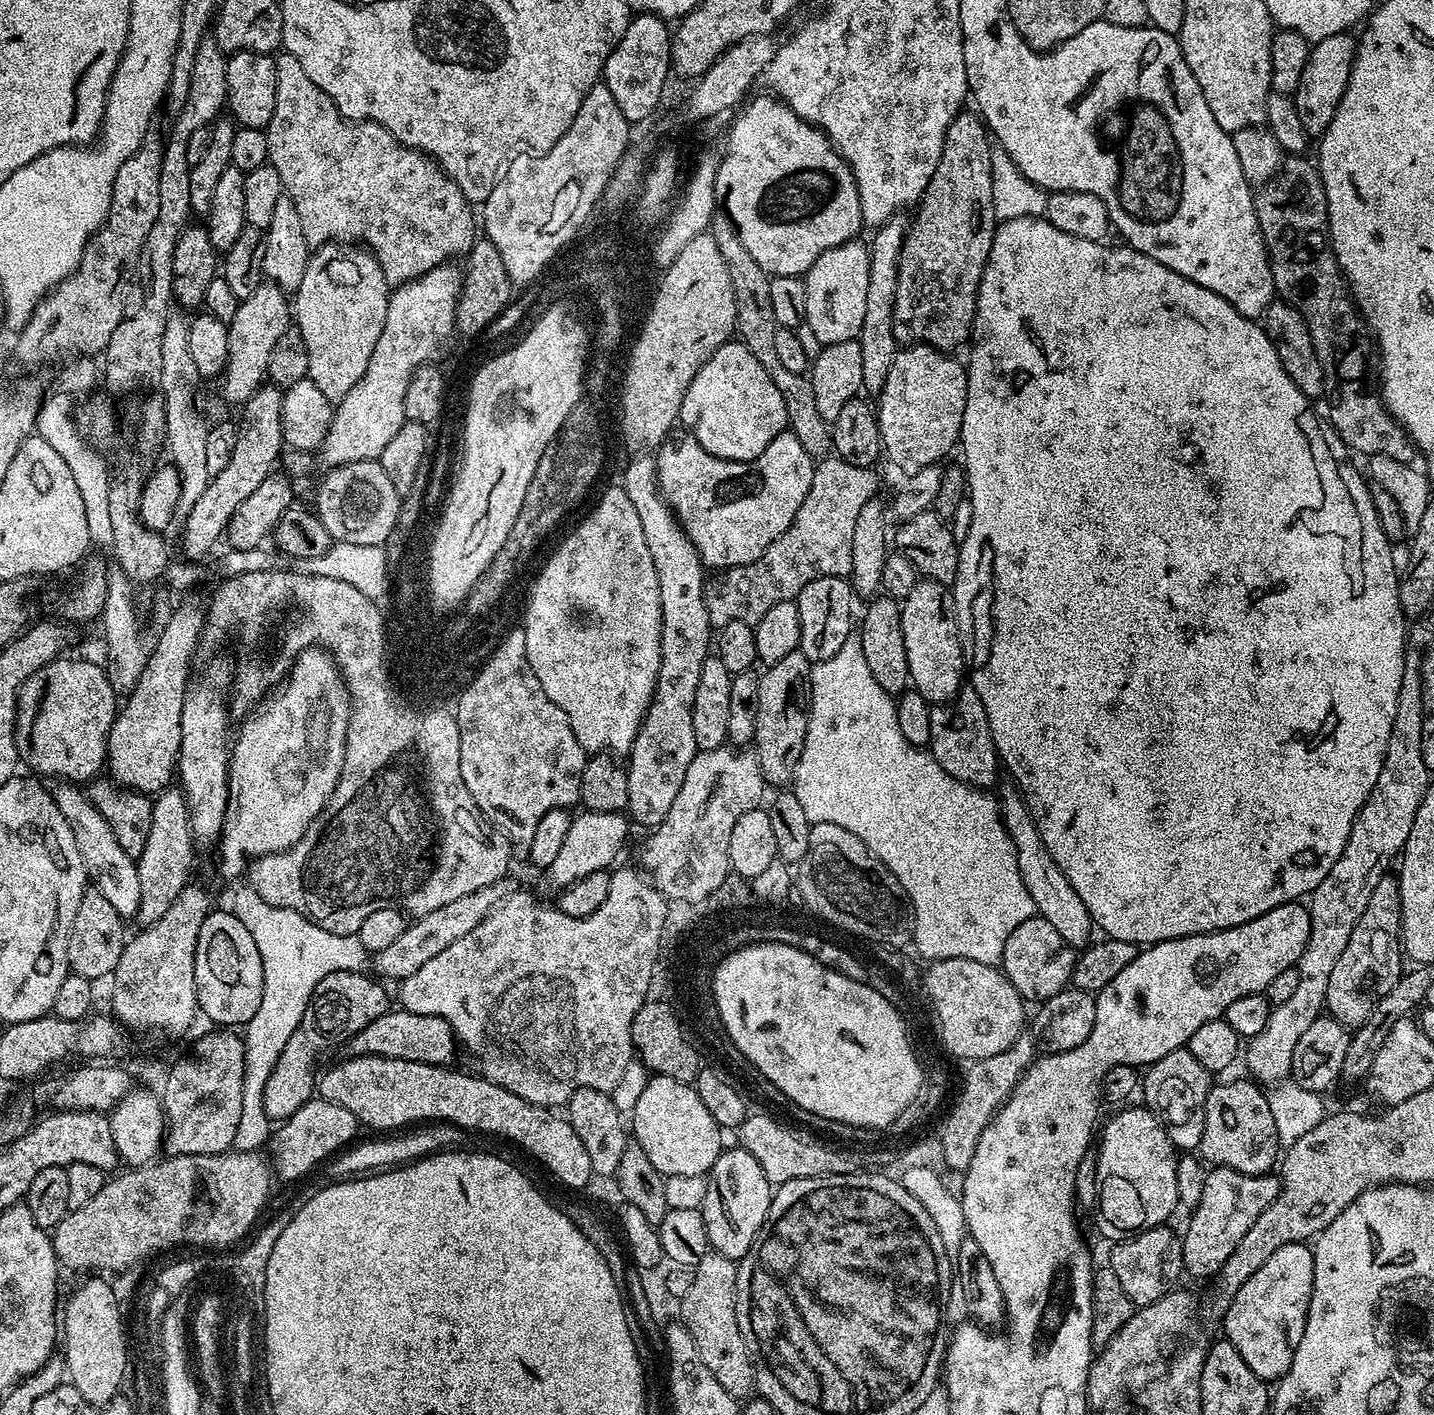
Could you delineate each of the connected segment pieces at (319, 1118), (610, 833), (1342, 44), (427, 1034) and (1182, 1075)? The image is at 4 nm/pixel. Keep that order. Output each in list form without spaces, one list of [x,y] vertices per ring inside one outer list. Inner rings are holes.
[[[319,1098],[306,1101],[301,1108],[293,1110],[288,1124],[281,1128],[279,1125],[275,1129],[270,1141],[270,1160],[274,1165],[275,1175],[284,1180],[296,1180],[299,1176],[306,1175],[315,1164],[323,1165],[345,1146],[351,1145],[357,1139],[356,1128],[358,1129],[356,1116],[350,1114],[346,1106],[338,1106],[334,1102]]]
[[[587,810],[581,813],[581,816],[573,815],[570,830],[566,833],[560,853],[546,869],[546,876],[556,890],[569,888],[574,882],[586,878],[586,874],[611,869],[617,863],[615,862],[616,855],[623,850],[624,839],[628,836],[630,820],[627,815],[619,812],[590,812]]]
[[[1339,32],[1311,45],[1306,70],[1302,70],[1302,82],[1298,82],[1298,90],[1294,94],[1298,118],[1302,118],[1302,126],[1308,131],[1309,137],[1323,136],[1330,126],[1334,110],[1338,110],[1338,102],[1342,102],[1342,94],[1348,85],[1357,47],[1357,37],[1348,32]]]
[[[390,1010],[382,1014],[382,1018],[374,1018],[370,1026],[358,1030],[358,1034],[350,1037],[346,1052],[348,1056],[381,1056],[398,1058],[406,1062],[448,1066],[456,1056],[456,1048],[458,1052],[458,1041],[452,1032],[450,1022],[446,1022],[441,1016]]]
[[[1187,1047],[1174,1050],[1158,1058],[1158,1062],[1147,1065],[1142,1076],[1143,1103],[1162,1122],[1170,1142],[1177,1150],[1199,1149],[1206,1122],[1206,1098],[1213,1083],[1206,1066],[1202,1066],[1202,1062],[1198,1062]]]

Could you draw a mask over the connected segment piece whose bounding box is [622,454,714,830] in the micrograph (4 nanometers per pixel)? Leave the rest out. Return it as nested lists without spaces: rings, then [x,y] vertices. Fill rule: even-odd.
[[[636,454],[624,468],[622,486],[626,494],[630,494],[630,502],[634,502],[634,510],[638,510],[638,518],[642,521],[642,534],[646,537],[646,546],[650,550],[650,558],[654,558],[654,570],[658,570],[658,590],[662,598],[662,634],[660,635],[660,669],[656,675],[656,689],[652,695],[650,706],[640,724],[638,734],[632,743],[632,750],[626,760],[628,773],[628,807],[627,815],[633,821],[645,824],[652,830],[663,822],[678,790],[682,787],[687,767],[698,751],[694,742],[694,690],[698,690],[698,678],[702,674],[702,662],[710,655],[714,644],[714,625],[710,622],[708,607],[704,601],[705,565],[700,563],[698,550],[684,533],[676,514],[668,507],[660,495],[660,484],[656,481],[656,462],[651,455]]]

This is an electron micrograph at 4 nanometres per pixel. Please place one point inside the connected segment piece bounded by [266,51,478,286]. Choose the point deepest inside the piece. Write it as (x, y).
(350, 181)

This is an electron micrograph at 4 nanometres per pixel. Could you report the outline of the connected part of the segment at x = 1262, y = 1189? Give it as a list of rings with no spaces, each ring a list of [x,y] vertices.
[[[1213,1167],[1205,1178],[1202,1200],[1191,1209],[1188,1229],[1182,1232],[1184,1272],[1192,1276],[1215,1277],[1226,1258],[1234,1254],[1238,1242],[1242,1242],[1246,1230],[1254,1226],[1258,1214],[1262,1214],[1262,1210],[1266,1210],[1279,1193],[1279,1175],[1251,1176],[1229,1168]]]

